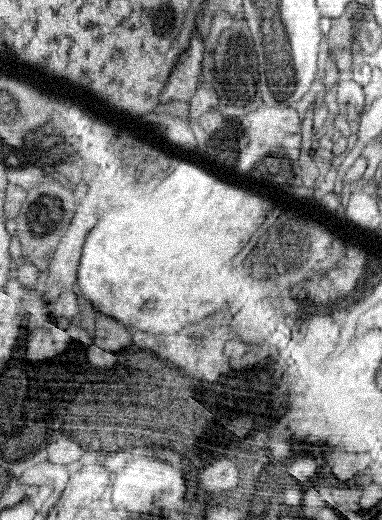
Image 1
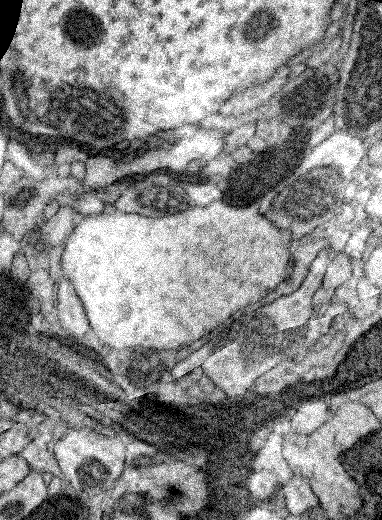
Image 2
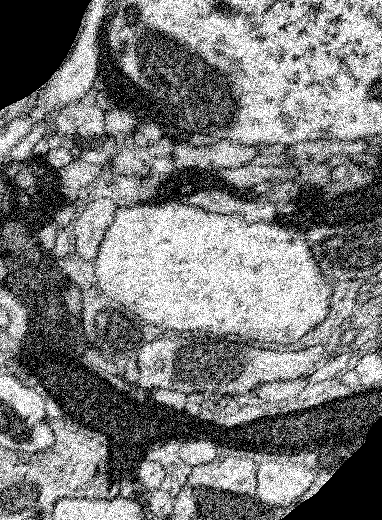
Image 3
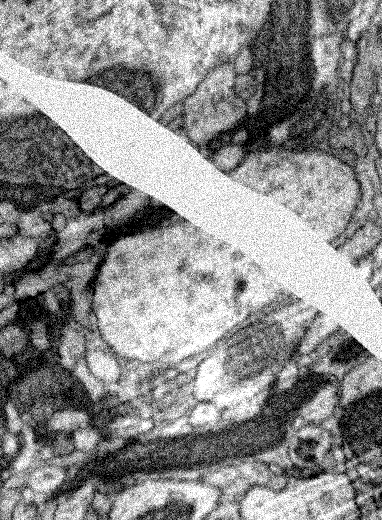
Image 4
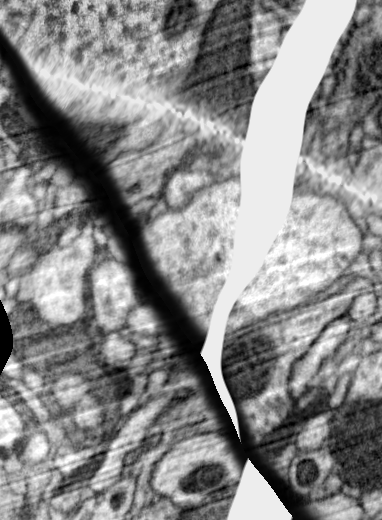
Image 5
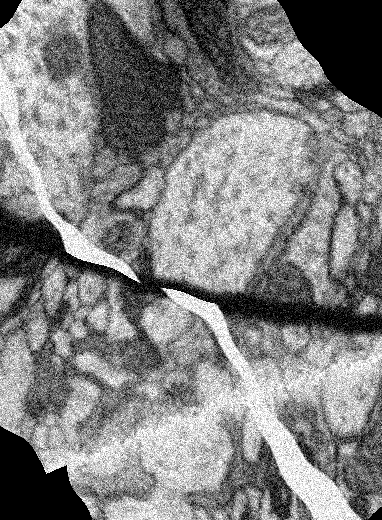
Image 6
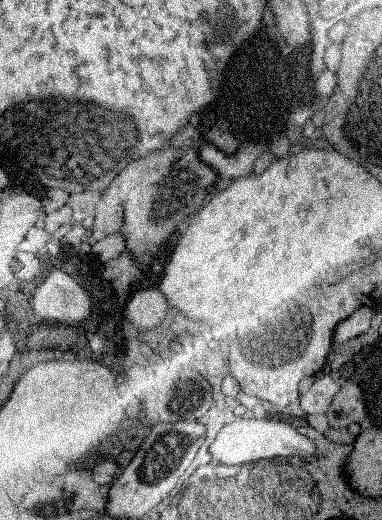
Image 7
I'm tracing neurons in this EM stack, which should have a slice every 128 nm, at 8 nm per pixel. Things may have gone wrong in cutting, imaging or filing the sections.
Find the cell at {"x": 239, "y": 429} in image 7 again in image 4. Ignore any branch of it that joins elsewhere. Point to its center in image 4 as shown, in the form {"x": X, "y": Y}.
{"x": 158, "y": 514}

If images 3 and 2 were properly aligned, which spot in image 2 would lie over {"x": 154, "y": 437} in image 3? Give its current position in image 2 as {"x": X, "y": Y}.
{"x": 257, "y": 437}

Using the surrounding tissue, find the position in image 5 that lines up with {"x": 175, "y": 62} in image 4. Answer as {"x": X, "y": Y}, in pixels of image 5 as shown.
{"x": 124, "y": 113}

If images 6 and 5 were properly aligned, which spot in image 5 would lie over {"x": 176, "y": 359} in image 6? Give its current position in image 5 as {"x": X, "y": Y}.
{"x": 152, "y": 327}

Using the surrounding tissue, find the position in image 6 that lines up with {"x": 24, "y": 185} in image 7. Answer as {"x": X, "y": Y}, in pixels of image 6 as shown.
{"x": 17, "y": 271}

